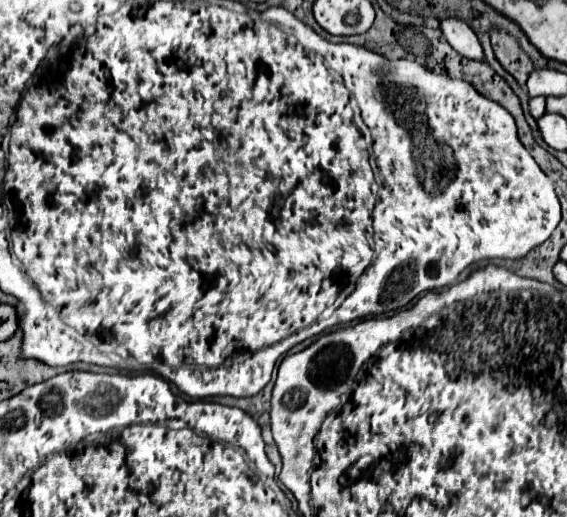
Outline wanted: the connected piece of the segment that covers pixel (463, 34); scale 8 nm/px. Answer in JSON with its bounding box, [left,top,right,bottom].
[440,18,486,62]

